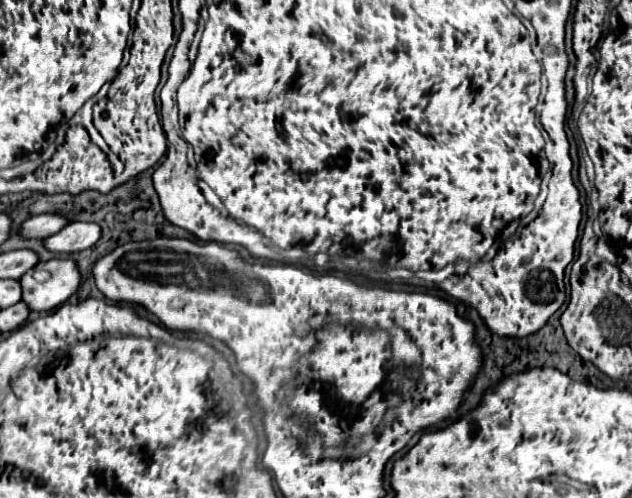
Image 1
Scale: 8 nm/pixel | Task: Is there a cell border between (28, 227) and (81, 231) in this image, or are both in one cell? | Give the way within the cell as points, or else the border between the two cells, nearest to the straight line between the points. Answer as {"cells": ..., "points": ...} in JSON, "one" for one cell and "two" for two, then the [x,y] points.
{"cells":"two","points":[[44,239],[57,234],[65,226],[72,224],[72,221]]}

